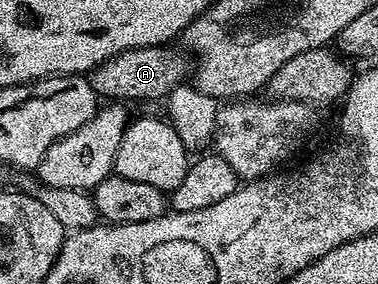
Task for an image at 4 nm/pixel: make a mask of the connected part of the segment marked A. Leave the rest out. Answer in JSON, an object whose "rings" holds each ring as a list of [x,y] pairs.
{"rings":[[[172,47],[134,48],[119,52],[113,58],[101,62],[89,73],[95,95],[111,102],[127,100],[162,101],[174,88],[182,85],[189,76],[189,60],[172,51]]]}

